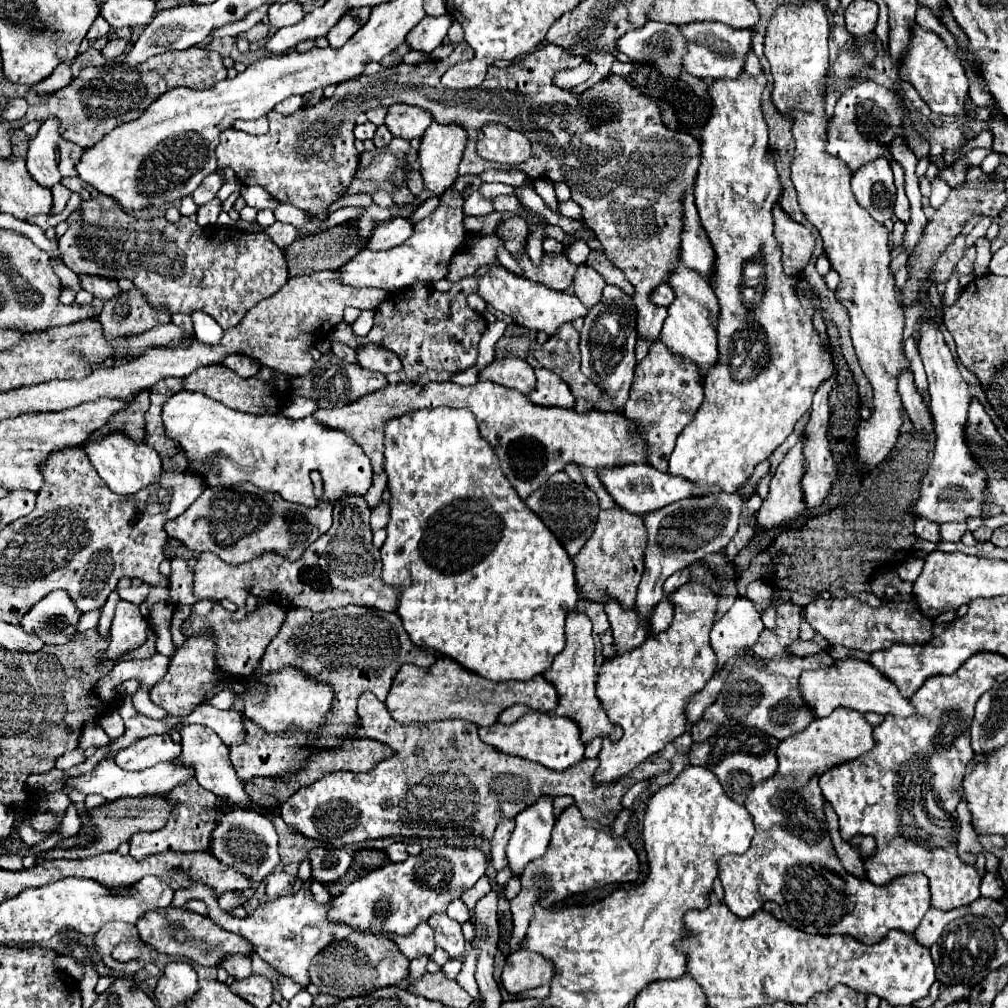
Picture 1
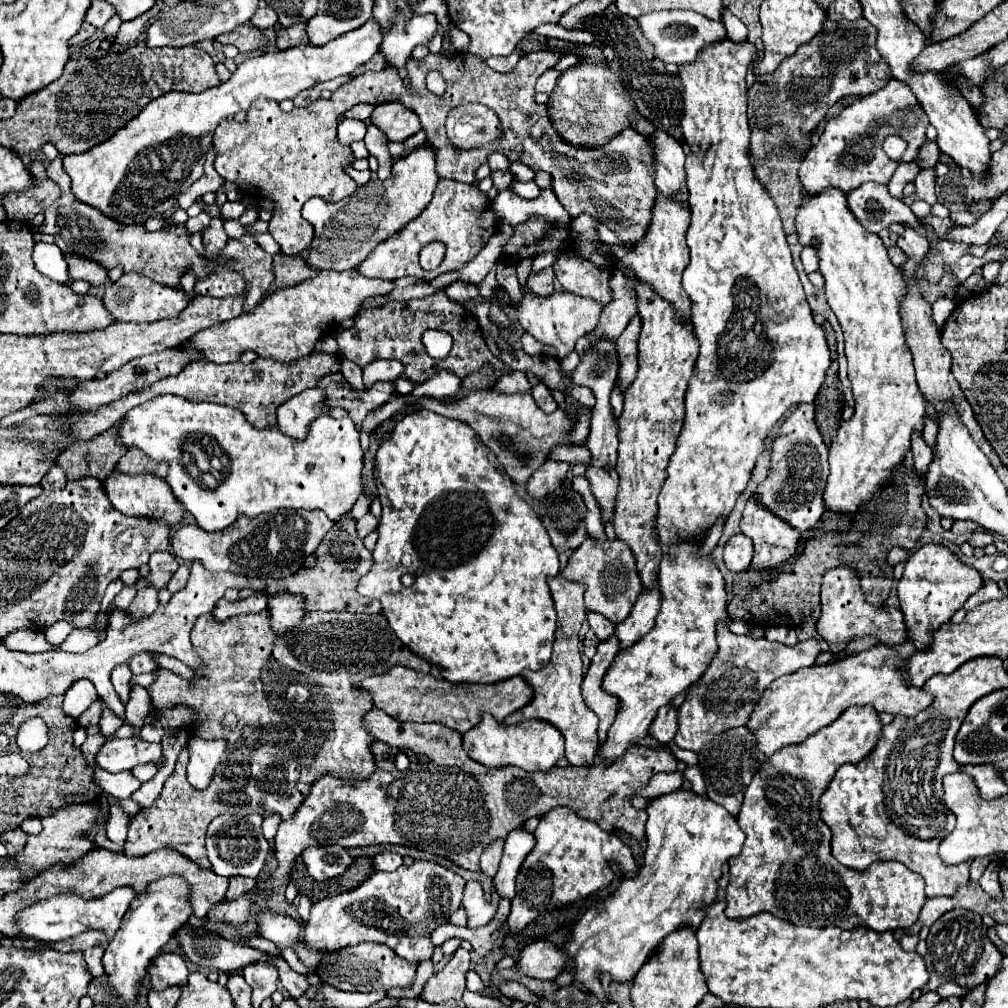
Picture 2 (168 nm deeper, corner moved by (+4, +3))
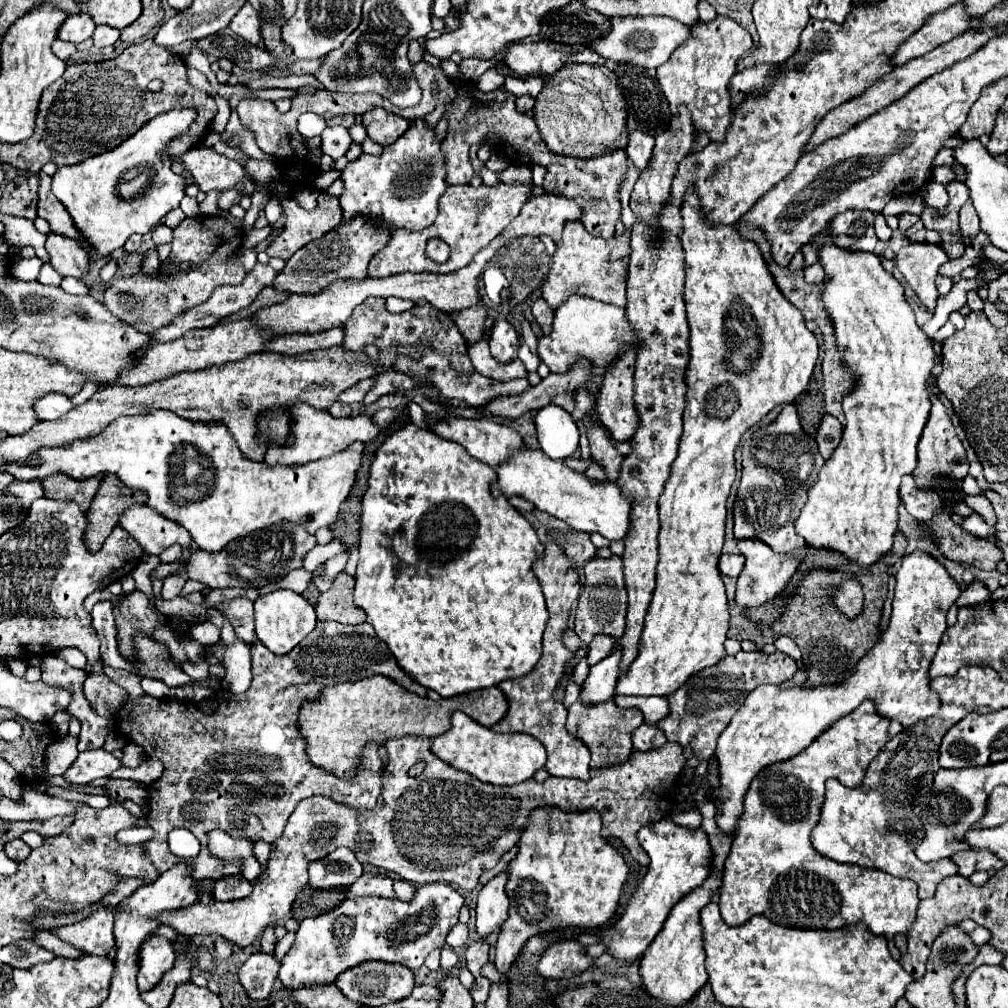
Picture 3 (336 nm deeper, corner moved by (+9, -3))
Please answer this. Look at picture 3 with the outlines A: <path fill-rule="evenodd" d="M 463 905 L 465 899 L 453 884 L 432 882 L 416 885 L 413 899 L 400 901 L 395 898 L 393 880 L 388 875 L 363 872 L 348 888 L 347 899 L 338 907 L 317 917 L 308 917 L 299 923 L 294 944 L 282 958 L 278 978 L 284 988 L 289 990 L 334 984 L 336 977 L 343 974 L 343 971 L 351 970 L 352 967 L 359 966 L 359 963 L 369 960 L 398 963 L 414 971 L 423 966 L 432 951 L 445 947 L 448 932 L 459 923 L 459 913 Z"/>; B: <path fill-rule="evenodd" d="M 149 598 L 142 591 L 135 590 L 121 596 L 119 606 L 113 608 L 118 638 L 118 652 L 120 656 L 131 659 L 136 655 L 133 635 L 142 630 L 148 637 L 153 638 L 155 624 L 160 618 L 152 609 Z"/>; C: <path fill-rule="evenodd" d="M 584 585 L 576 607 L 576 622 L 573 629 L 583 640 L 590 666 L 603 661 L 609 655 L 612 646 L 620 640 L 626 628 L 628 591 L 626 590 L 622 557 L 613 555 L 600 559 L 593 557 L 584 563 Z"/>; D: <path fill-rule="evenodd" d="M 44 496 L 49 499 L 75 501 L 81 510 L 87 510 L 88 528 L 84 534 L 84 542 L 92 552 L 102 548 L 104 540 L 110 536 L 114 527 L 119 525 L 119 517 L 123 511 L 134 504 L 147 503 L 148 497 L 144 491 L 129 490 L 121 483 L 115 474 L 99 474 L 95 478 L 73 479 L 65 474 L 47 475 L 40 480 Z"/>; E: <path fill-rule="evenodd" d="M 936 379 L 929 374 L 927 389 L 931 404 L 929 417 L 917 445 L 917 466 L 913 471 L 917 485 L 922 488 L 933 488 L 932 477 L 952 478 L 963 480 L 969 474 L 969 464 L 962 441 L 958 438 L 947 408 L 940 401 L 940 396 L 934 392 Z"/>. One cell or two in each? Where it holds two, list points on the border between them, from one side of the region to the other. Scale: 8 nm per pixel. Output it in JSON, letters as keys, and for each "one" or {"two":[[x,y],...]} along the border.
{"A":{"two":[[347,898],[367,894],[394,898]]},"B":"one","C":{"two":[[616,640],[611,635],[598,633],[587,645]]},"D":{"two":[[103,474],[95,492],[87,510]]},"E":"one"}

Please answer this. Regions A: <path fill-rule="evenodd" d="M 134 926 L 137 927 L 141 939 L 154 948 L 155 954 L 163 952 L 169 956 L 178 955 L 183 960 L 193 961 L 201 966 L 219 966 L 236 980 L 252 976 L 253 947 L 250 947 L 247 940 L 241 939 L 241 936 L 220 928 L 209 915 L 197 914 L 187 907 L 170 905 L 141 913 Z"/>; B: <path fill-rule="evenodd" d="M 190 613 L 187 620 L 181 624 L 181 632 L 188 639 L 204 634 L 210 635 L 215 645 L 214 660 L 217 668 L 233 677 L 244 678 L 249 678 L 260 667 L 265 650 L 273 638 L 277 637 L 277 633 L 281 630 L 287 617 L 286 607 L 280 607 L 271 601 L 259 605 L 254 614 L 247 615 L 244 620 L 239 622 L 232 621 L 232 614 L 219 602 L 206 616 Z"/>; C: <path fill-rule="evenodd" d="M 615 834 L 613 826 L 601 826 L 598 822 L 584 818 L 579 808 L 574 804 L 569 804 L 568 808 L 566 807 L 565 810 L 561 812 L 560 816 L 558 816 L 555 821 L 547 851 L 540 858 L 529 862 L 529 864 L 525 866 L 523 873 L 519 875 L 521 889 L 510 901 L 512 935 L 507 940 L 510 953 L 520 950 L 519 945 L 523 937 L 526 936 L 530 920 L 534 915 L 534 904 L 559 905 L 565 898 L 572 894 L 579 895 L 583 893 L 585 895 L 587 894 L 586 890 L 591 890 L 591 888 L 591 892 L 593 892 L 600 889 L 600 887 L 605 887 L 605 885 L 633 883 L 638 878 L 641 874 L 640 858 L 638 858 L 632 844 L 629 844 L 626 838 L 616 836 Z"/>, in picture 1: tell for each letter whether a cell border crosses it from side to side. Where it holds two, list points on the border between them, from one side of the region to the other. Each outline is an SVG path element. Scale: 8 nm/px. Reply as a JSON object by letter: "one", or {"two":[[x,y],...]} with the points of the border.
{"A":{"two":[[250,957],[240,952],[226,953],[220,959],[218,965]]},"B":"one","C":"one"}

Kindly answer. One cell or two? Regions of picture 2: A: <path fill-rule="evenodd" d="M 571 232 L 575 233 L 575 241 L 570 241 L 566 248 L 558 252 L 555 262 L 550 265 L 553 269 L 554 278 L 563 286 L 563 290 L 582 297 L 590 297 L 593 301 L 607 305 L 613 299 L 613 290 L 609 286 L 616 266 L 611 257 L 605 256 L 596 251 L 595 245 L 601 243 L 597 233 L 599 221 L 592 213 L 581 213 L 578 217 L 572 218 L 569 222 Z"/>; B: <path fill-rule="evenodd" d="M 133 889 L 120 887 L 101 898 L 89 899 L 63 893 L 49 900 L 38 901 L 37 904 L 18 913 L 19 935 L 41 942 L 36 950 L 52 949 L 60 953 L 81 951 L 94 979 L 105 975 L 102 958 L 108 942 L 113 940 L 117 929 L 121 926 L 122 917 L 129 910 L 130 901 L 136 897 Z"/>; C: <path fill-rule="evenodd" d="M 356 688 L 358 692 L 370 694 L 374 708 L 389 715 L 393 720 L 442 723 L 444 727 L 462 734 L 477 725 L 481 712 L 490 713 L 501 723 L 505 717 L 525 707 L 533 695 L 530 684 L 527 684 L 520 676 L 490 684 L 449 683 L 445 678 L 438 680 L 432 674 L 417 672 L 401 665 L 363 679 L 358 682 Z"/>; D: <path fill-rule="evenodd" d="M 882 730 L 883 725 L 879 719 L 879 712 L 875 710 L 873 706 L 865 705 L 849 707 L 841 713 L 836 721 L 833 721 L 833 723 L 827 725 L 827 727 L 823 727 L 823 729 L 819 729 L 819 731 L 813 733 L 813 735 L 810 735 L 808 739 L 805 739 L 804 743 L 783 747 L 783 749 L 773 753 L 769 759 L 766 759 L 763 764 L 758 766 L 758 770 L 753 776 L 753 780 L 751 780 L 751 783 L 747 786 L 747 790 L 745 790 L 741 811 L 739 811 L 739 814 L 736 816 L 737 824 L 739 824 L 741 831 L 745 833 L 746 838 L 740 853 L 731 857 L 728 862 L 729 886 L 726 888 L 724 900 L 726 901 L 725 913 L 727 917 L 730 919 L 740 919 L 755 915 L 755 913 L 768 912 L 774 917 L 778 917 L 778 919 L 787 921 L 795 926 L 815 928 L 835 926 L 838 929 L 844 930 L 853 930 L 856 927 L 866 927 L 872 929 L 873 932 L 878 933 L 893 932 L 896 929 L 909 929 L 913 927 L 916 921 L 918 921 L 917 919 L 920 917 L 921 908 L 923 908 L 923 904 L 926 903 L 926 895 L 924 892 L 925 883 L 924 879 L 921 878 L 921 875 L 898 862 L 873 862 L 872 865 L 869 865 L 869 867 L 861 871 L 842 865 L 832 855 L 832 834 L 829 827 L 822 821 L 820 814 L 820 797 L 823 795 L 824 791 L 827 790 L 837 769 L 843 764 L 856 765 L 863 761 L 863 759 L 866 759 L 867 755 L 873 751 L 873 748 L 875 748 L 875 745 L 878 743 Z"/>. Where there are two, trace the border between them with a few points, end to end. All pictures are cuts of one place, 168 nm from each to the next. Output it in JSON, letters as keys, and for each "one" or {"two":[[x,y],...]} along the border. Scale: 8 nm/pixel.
{"A":"one","B":{"two":[[108,941],[101,931],[91,929],[84,930],[75,936],[63,940],[41,942]]},"C":"one","D":"one"}

